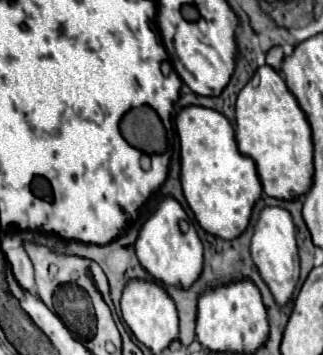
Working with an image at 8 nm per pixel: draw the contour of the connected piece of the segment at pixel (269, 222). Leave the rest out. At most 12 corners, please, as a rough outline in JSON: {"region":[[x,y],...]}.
{"region":[[265,206],[251,256],[275,300],[291,300],[299,280],[295,224]]}

